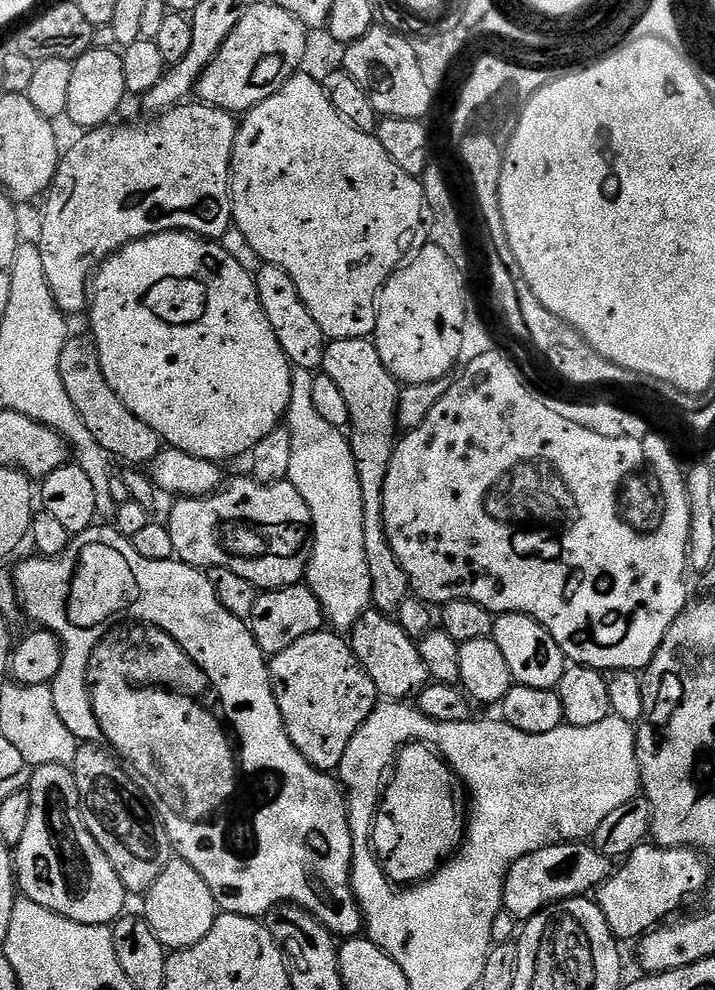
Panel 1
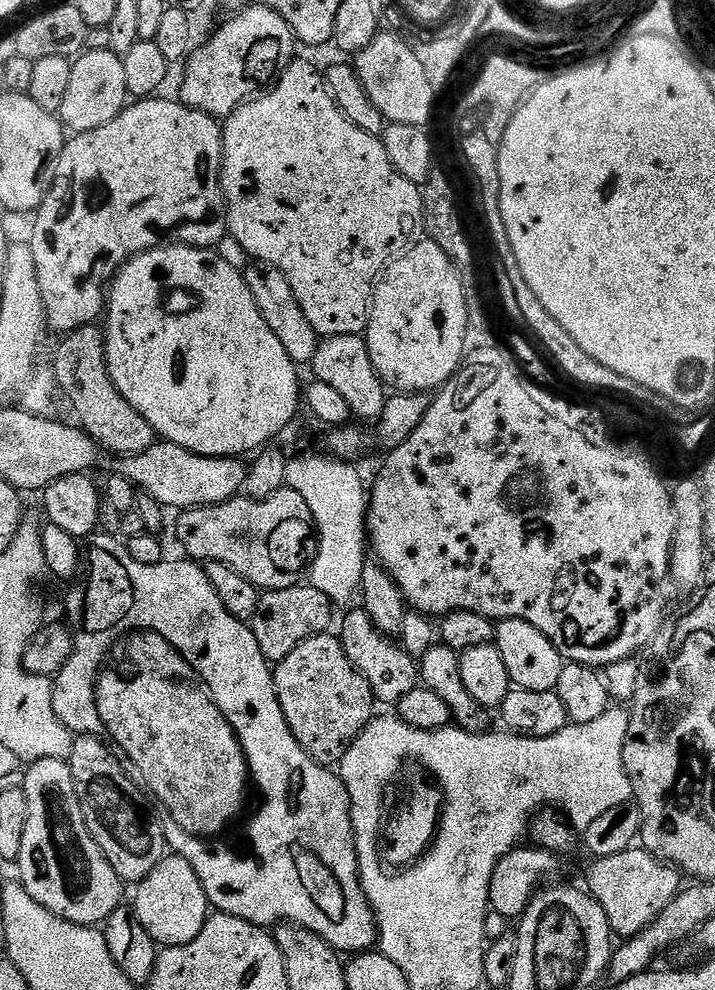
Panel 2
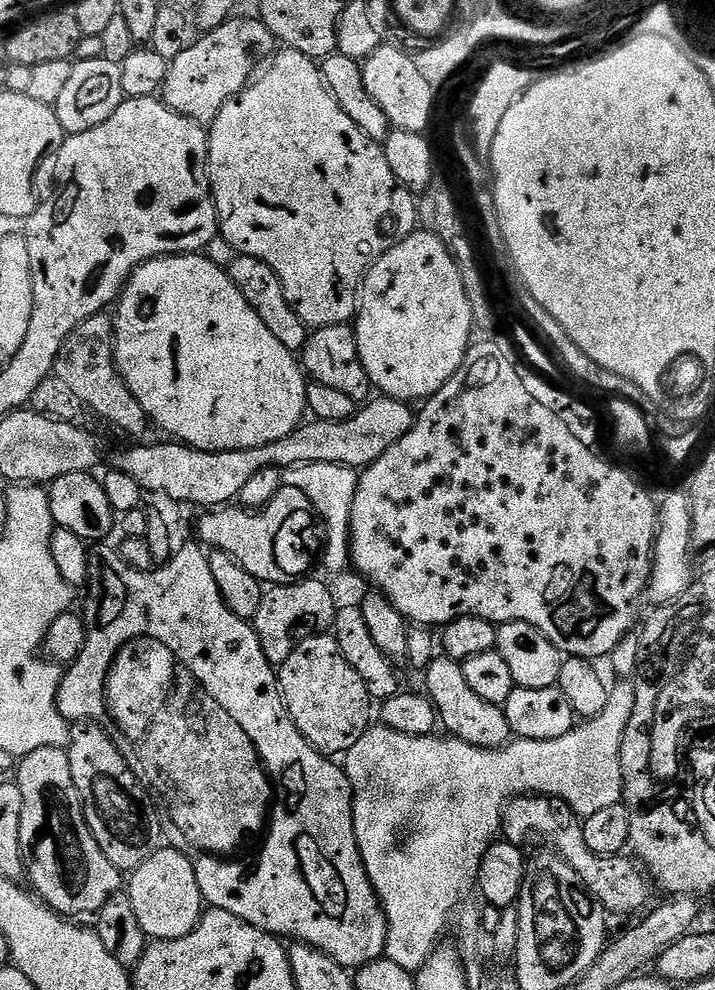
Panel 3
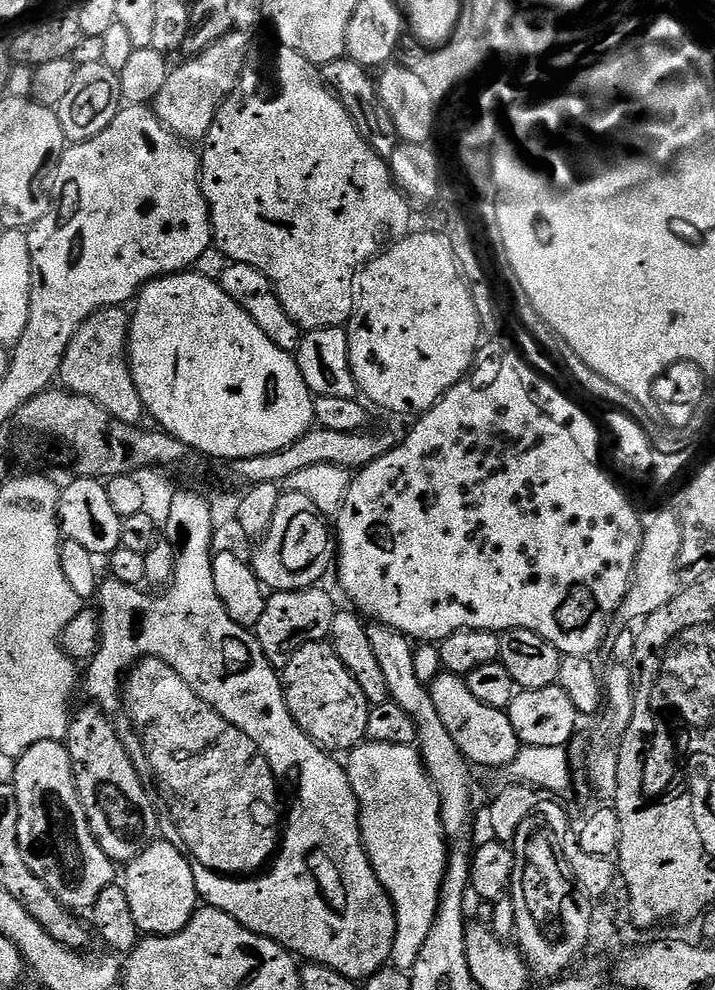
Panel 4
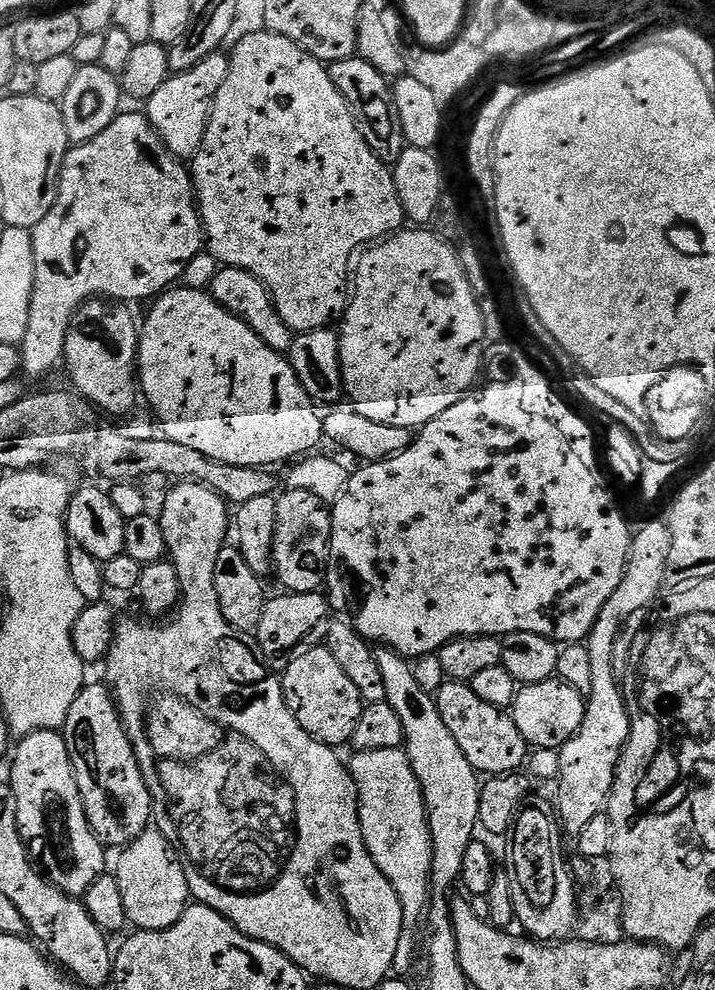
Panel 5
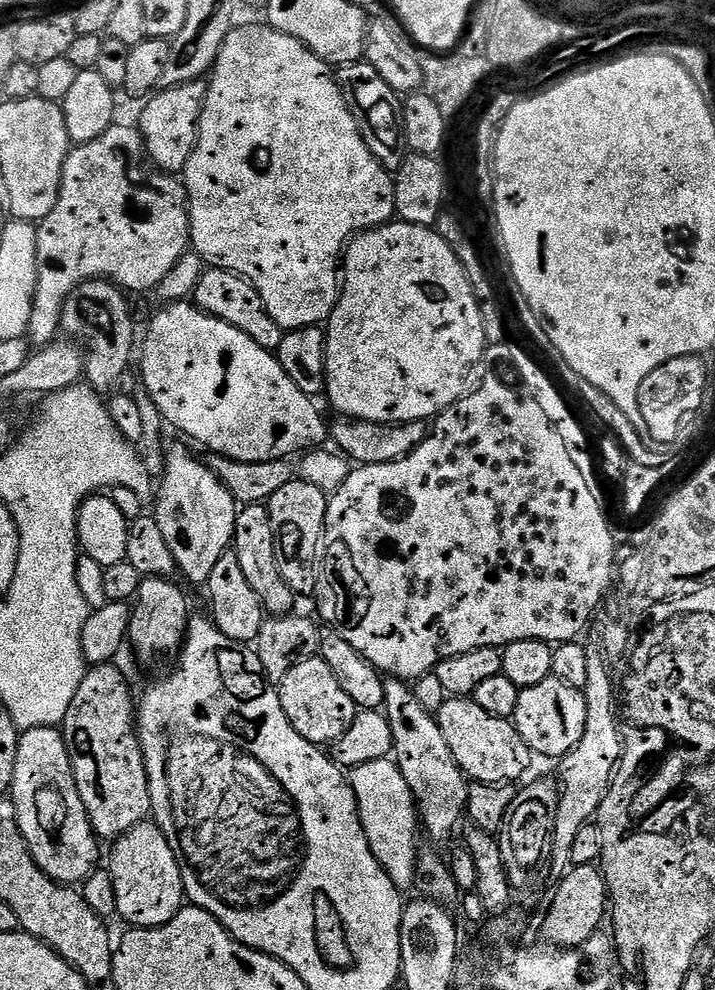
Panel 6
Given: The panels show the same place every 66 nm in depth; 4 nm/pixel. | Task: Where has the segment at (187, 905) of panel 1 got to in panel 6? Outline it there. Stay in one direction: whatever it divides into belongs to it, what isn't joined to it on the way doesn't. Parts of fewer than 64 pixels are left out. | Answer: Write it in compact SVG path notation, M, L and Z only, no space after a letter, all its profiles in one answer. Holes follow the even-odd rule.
M145 822L134 826L127 834L119 837L111 845L112 857L106 864L106 870L114 878L114 898L116 899L116 916L124 919L132 928L157 928L173 920L185 907L186 897L184 883L174 850L155 822Z

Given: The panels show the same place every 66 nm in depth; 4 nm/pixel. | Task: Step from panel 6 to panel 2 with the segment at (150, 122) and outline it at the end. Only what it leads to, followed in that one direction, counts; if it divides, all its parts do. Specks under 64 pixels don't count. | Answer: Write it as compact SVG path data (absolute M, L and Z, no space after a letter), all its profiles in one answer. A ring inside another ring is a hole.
M253 3L252 7L241 8L239 12L229 15L227 18L229 20L204 45L201 48L199 45L188 57L183 65L183 68L185 67L184 81L181 82L180 93L178 93L181 104L194 110L202 110L202 114L210 114L217 118L228 117L234 109L248 103L261 89L271 85L292 63L294 59L292 51L298 48L297 41L286 26L284 19L263 3Z

